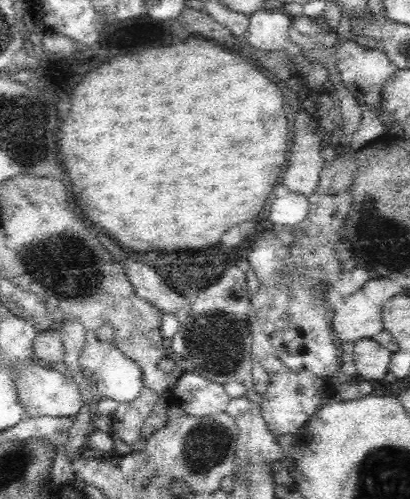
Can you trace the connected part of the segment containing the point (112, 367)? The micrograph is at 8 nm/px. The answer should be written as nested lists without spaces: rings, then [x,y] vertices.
[[[99,341],[84,344],[79,352],[79,371],[90,384],[93,398],[111,398],[119,403],[133,402],[144,389],[143,371],[133,360],[123,354],[112,342]]]

